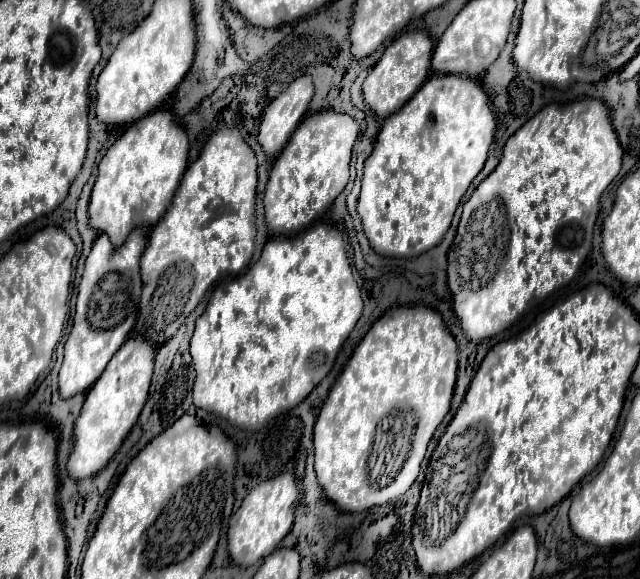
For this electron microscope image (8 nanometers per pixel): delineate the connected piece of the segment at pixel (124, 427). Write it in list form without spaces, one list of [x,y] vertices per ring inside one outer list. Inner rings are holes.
[[[130,337],[118,349],[116,357],[112,357],[108,369],[104,369],[96,385],[92,385],[92,389],[88,391],[82,413],[74,427],[74,451],[68,461],[68,473],[74,479],[92,477],[102,467],[106,467],[106,463],[112,459],[112,455],[118,451],[118,447],[138,421],[138,415],[148,399],[154,357],[156,349],[148,345],[148,341],[140,337]]]

